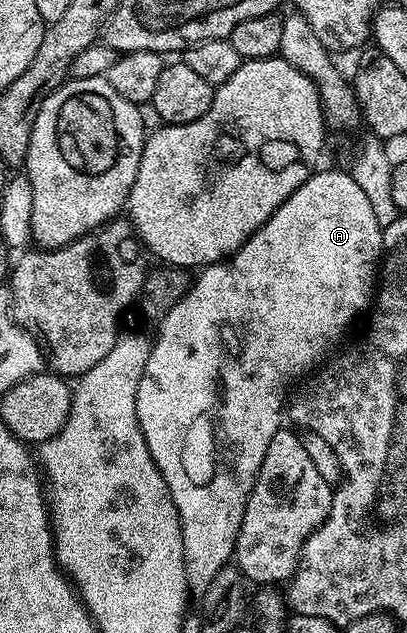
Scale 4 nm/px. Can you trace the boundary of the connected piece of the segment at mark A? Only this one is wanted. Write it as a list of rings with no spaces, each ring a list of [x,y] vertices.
[[[318,170],[310,175],[306,183],[299,185],[295,193],[291,193],[291,197],[287,197],[287,201],[283,201],[279,209],[275,209],[272,217],[235,254],[222,262],[204,268],[198,274],[201,276],[198,279],[196,276],[190,282],[188,291],[170,306],[173,308],[166,313],[165,320],[157,331],[157,339],[155,335],[152,340],[147,365],[143,369],[143,377],[139,377],[139,389],[135,393],[135,413],[139,417],[139,425],[143,429],[143,437],[155,461],[157,472],[163,477],[171,501],[175,501],[175,509],[179,513],[183,533],[183,565],[187,585],[194,596],[200,597],[204,594],[207,585],[211,585],[211,580],[218,575],[219,569],[230,566],[234,558],[249,494],[263,465],[263,457],[267,457],[267,445],[271,445],[271,437],[275,437],[275,433],[282,430],[281,415],[283,419],[291,388],[318,365],[324,364],[334,354],[333,346],[344,337],[345,327],[351,326],[361,314],[364,316],[370,310],[375,299],[375,284],[379,279],[379,260],[383,255],[382,230],[383,228],[375,219],[374,210],[371,209],[366,194],[356,184],[348,170]]]

